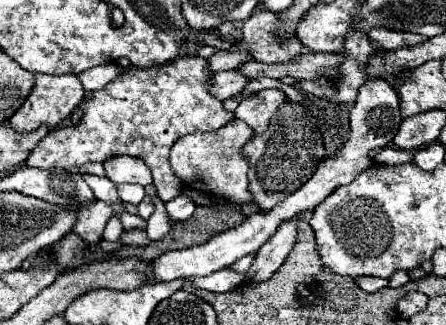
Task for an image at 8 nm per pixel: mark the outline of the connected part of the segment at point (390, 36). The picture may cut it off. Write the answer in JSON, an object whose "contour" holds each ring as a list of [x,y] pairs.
{"contour":[[[373,29],[373,33],[369,33],[369,37],[373,41],[377,41],[383,51],[395,51],[395,49],[419,45],[425,41],[421,35],[401,33],[401,31],[385,31],[385,29]]]}

